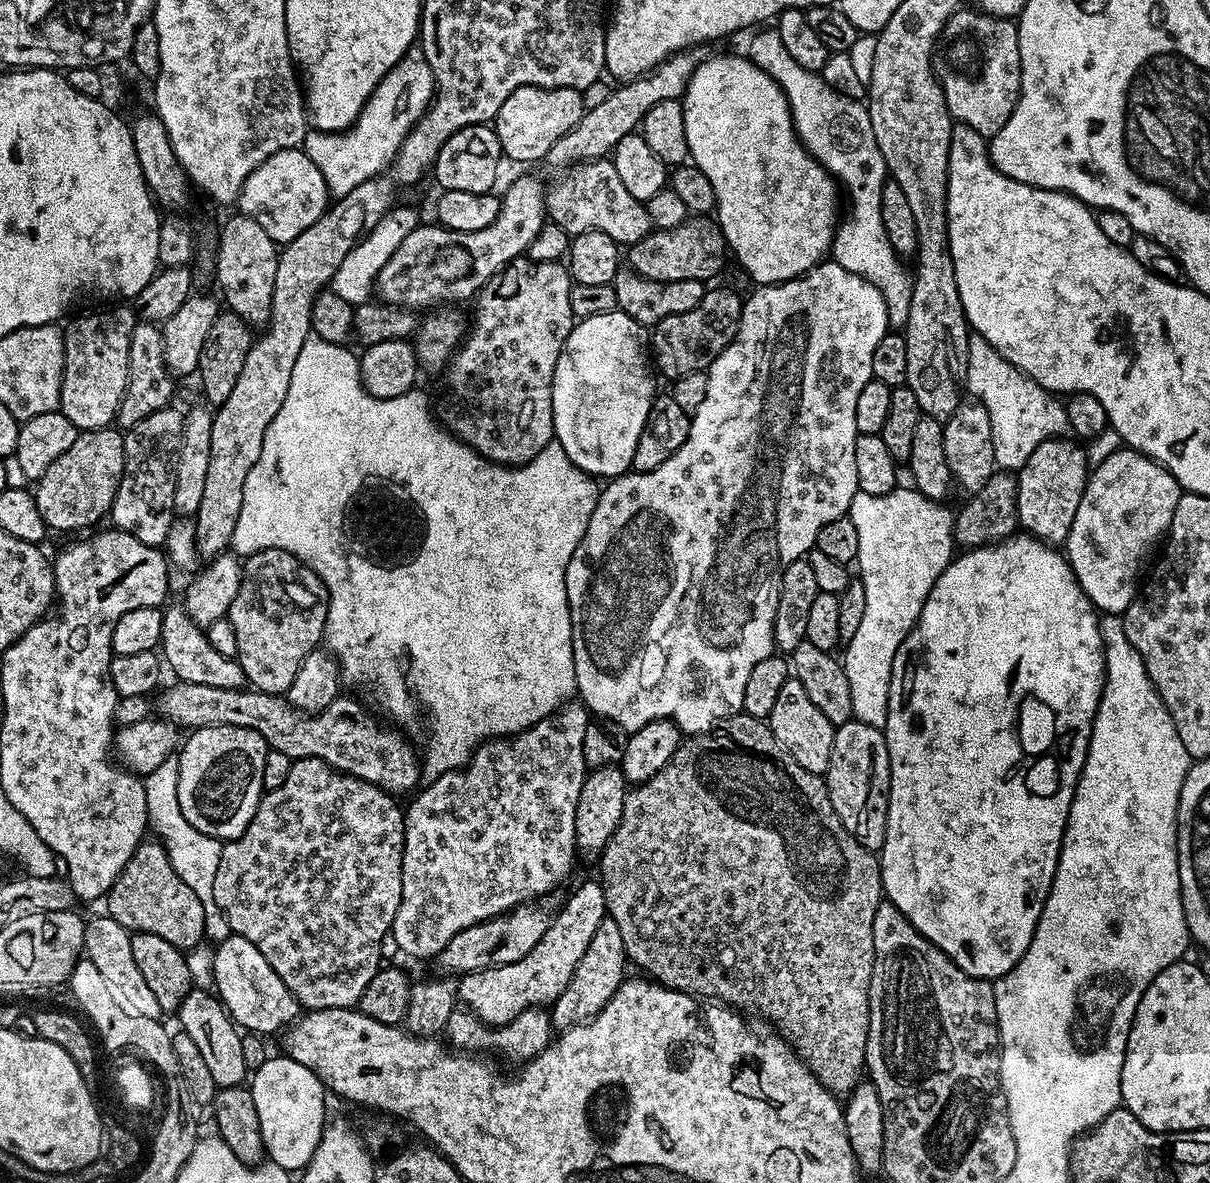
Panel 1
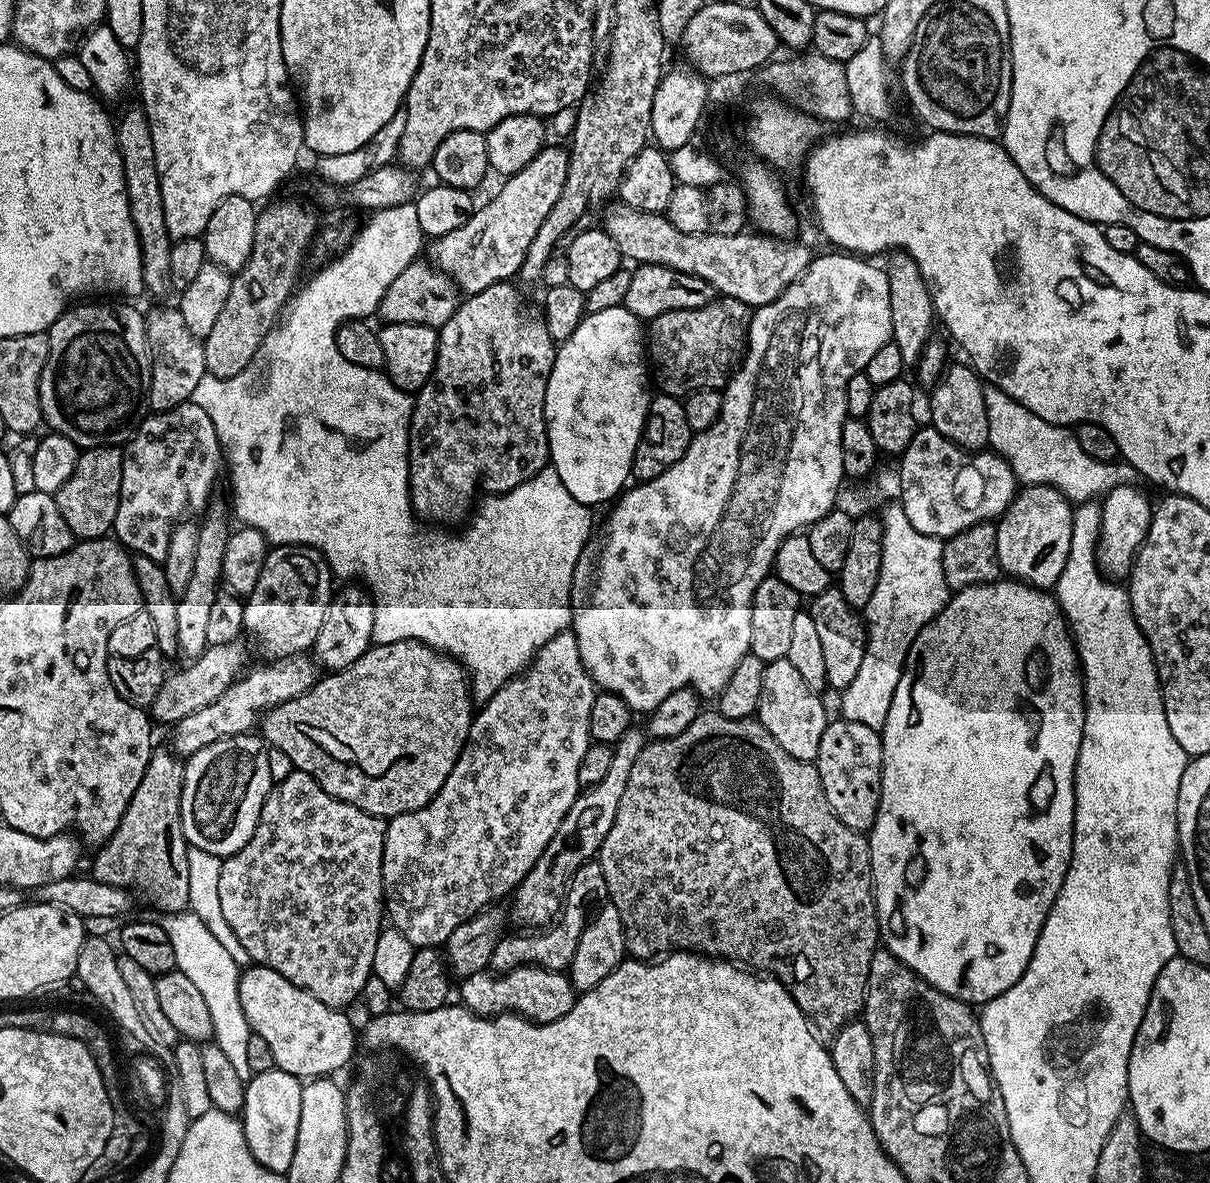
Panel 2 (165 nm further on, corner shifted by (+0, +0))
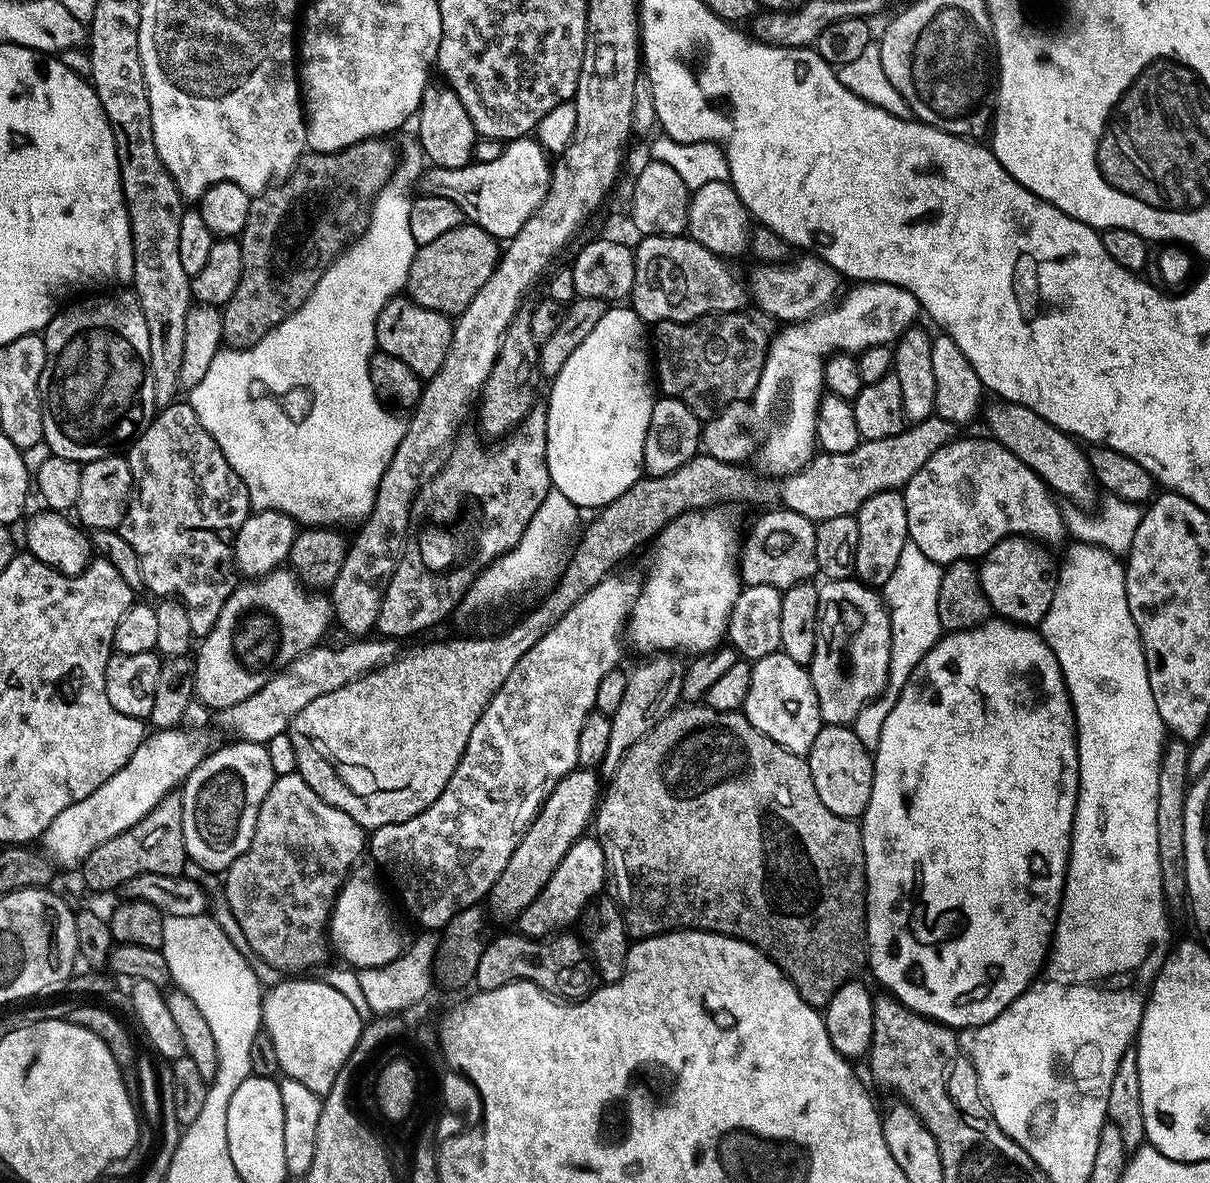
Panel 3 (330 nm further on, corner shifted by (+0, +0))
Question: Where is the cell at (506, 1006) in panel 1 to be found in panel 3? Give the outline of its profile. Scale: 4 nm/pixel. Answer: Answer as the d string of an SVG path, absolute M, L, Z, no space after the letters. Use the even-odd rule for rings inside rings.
M585 834L575 840L570 850L566 850L566 858L562 858L554 874L550 874L550 882L542 886L538 898L534 898L534 902L530 902L530 906L526 906L526 910L522 910L515 920L515 927L520 927L517 928L519 935L542 940L571 929L568 927L605 891L607 871L608 863L604 860L604 851L595 835Z

